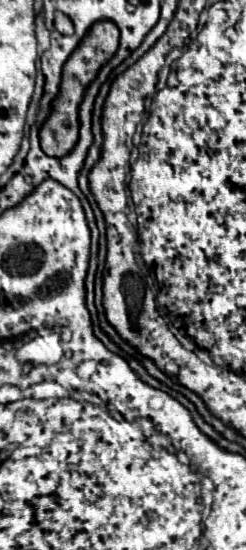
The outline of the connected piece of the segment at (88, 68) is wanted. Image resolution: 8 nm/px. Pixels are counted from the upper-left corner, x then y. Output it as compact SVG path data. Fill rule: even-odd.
M108 20L98 22L98 24L92 26L92 30L84 38L84 42L74 50L74 54L64 64L60 94L52 102L52 108L54 108L52 116L40 128L40 146L48 156L62 158L62 156L70 154L76 148L78 136L80 136L80 104L84 100L86 88L96 80L100 68L118 52L118 42L120 42L120 32L118 32L116 24L108 22Z

